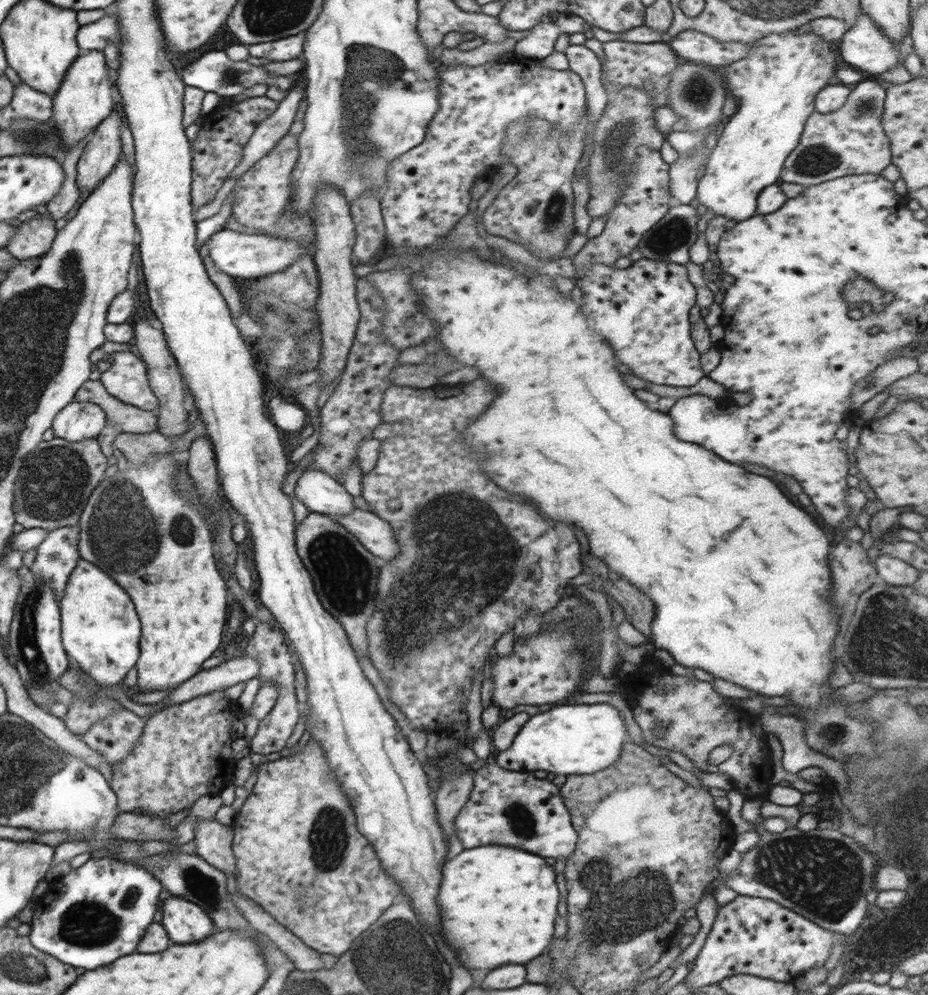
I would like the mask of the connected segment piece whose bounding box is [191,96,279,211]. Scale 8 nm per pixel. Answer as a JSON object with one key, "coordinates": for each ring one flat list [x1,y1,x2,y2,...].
{"coordinates":[[265,96,228,104,203,117,200,132,191,142,192,182,191,203,194,211,214,200,214,195,228,179,228,175,242,162,242,153,248,140,256,134,256,127,278,109,279,103]]}

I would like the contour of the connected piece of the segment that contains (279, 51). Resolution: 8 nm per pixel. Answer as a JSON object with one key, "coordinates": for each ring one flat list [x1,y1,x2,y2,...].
{"coordinates":[[305,33,272,42,249,45,249,54,256,58,268,58,272,61,286,61,300,57,303,54]]}

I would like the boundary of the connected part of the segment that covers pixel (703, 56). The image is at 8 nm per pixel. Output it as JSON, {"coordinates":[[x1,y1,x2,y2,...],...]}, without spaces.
{"coordinates":[[687,30,667,38,671,49,681,60,723,67,744,58,754,42,720,42,711,35,697,30]]}

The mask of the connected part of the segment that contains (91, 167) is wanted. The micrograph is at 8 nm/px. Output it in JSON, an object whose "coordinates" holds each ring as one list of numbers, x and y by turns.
{"coordinates":[[112,110,94,130,92,140,86,145,77,165,79,190,92,193,118,164,123,154,121,128,124,121,123,112]]}

